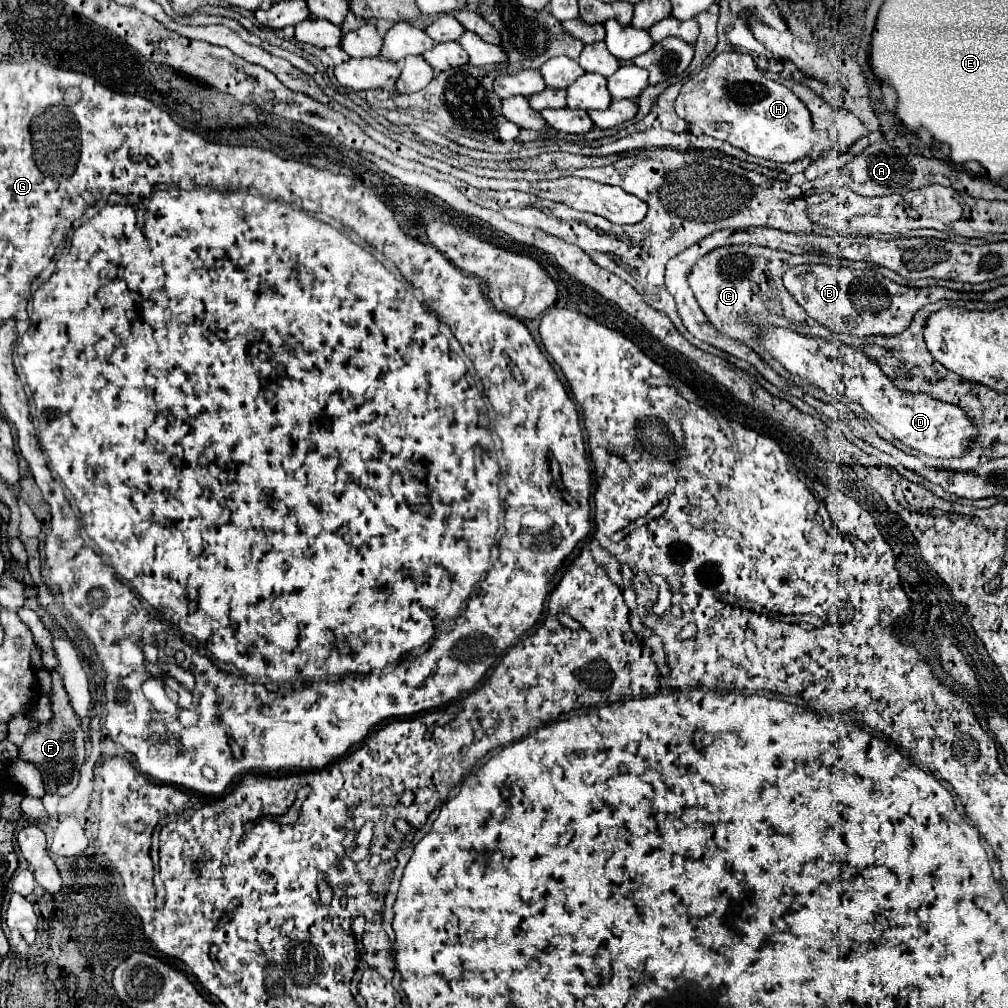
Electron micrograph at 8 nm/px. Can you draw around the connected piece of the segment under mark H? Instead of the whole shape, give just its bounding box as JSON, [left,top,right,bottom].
[673,53,817,163]

